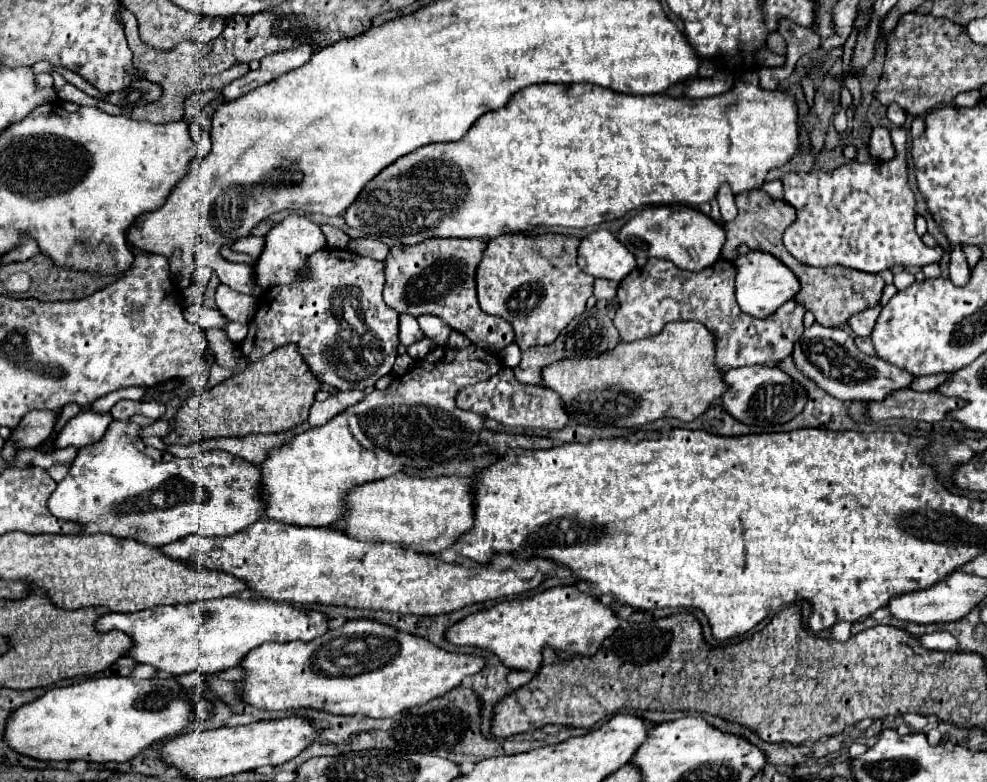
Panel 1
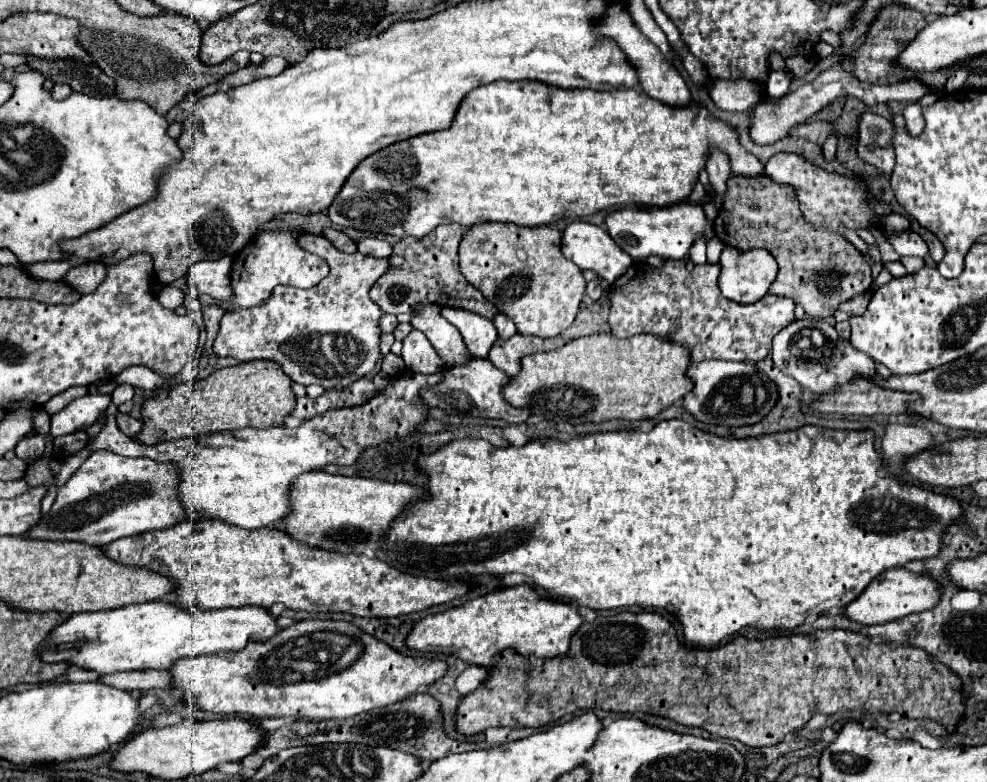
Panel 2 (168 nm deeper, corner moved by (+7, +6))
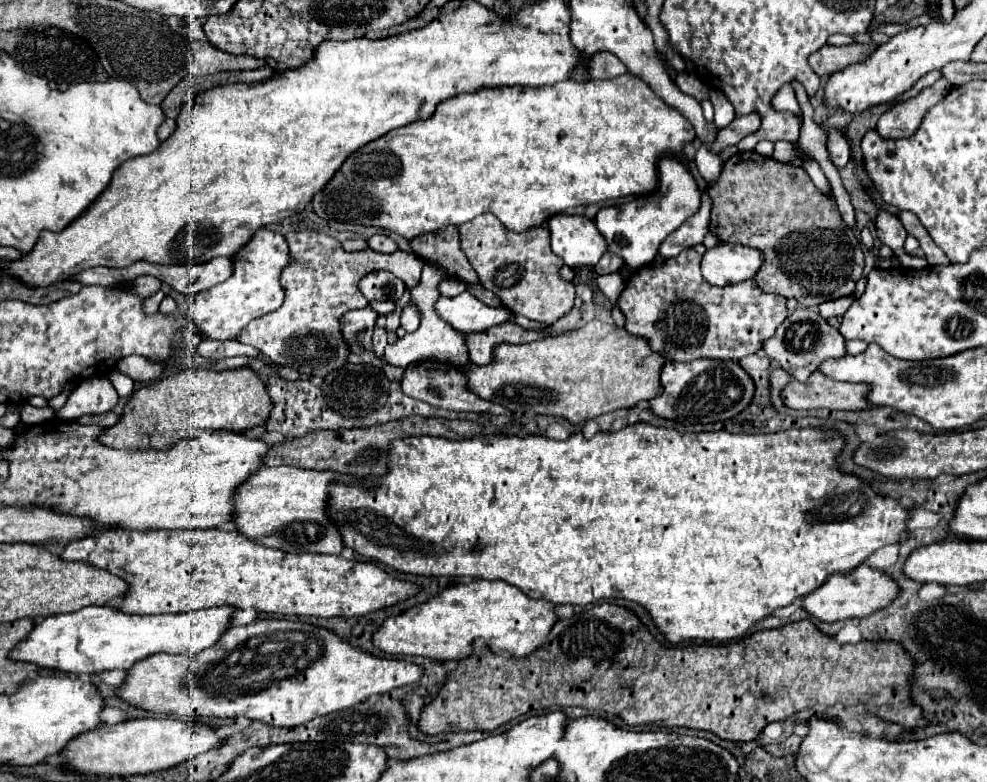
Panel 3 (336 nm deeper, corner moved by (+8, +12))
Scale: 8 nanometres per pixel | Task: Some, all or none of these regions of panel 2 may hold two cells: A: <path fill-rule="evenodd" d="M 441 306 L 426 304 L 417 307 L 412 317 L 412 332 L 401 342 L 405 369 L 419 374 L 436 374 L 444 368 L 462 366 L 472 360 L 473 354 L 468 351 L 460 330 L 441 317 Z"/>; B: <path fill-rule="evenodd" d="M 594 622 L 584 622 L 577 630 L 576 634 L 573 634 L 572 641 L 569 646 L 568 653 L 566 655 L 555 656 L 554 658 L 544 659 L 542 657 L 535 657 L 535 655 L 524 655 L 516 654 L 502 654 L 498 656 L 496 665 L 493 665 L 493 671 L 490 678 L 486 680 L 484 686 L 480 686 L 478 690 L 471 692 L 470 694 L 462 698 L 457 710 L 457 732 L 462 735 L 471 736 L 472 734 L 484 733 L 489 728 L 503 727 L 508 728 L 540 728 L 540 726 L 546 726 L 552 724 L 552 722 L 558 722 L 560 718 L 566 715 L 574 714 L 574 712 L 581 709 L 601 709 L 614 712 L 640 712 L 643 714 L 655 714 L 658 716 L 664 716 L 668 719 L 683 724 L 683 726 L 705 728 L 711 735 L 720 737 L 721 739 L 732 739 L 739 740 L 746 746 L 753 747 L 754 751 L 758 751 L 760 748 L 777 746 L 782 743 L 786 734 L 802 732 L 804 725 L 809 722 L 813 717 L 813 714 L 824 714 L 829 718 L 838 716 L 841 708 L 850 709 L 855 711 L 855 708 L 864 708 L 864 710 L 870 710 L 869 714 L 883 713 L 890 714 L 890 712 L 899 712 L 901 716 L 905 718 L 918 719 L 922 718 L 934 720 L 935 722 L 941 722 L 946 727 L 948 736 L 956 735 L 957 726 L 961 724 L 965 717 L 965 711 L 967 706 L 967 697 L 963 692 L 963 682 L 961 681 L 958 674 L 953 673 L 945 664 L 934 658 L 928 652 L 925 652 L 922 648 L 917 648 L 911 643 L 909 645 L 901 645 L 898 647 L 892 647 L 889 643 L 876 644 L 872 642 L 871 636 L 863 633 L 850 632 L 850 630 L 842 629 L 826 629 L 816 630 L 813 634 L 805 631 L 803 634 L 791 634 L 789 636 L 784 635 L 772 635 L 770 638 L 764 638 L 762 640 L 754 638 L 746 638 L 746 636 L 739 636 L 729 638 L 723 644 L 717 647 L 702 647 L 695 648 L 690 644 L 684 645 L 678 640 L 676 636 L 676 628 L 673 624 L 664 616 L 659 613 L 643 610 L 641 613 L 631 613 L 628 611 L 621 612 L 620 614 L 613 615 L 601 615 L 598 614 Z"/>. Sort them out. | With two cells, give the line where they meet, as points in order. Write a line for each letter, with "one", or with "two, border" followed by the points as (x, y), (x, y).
A: two, border (413, 328), (417, 328), (422, 333), (430, 347), (438, 355), (442, 366)
B: one

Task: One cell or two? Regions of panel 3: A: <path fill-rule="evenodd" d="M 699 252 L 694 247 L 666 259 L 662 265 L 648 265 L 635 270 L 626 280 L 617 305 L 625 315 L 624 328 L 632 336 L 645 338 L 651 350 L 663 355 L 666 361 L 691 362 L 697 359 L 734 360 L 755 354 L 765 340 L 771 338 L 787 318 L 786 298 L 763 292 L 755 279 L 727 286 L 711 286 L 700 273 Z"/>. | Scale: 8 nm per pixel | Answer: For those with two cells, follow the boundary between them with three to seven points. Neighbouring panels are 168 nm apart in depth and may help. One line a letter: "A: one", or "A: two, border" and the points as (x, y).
A: one

